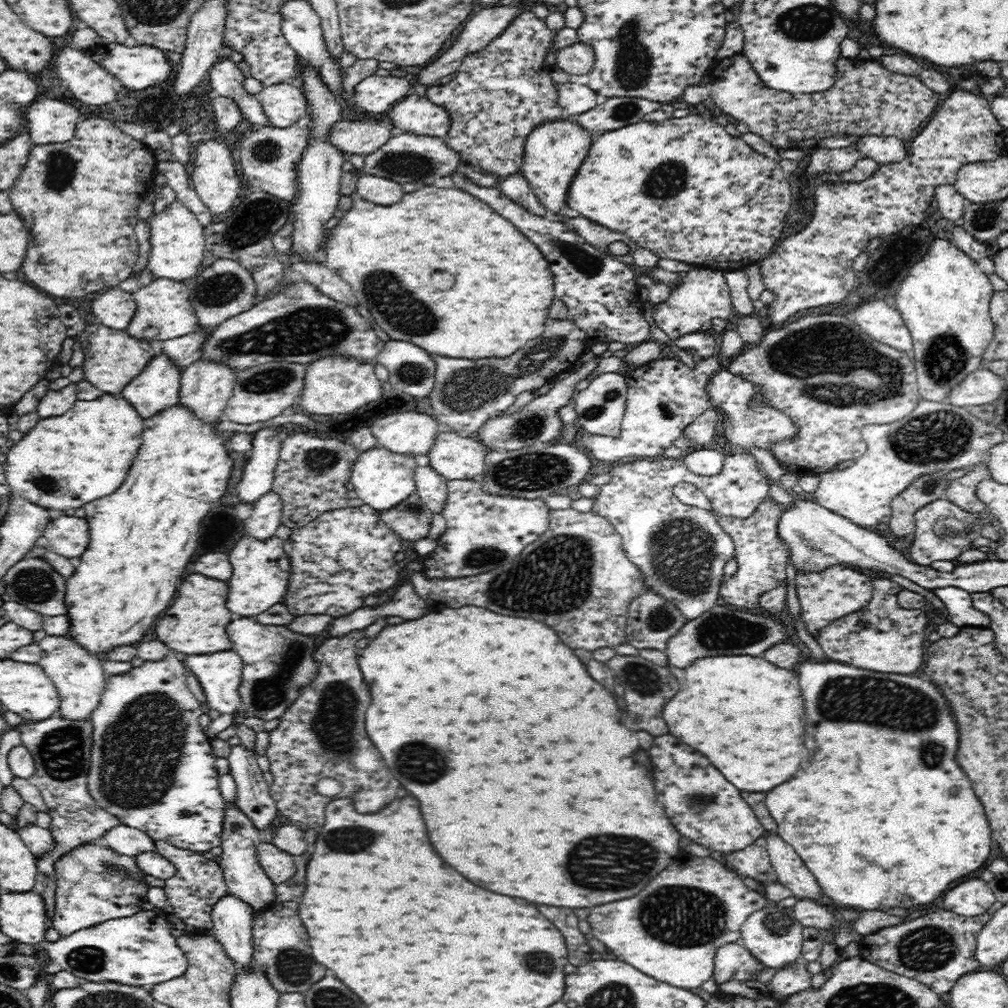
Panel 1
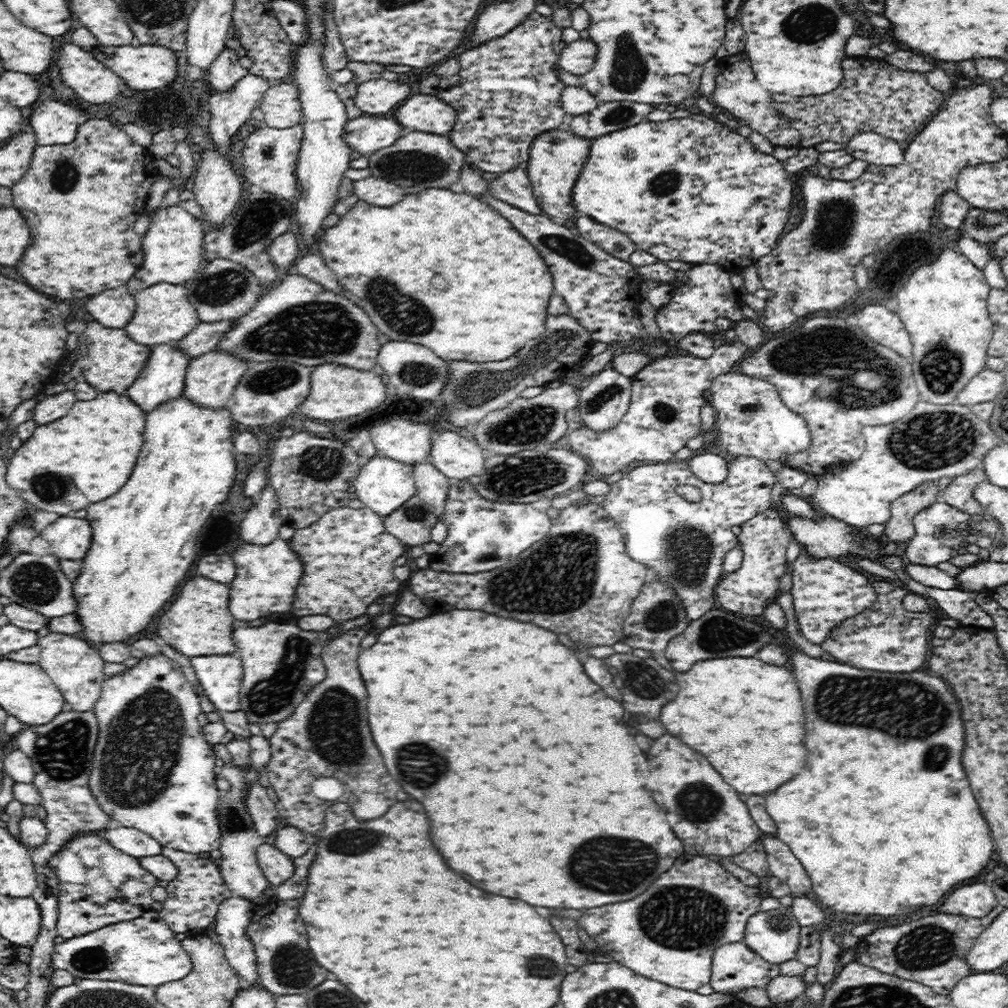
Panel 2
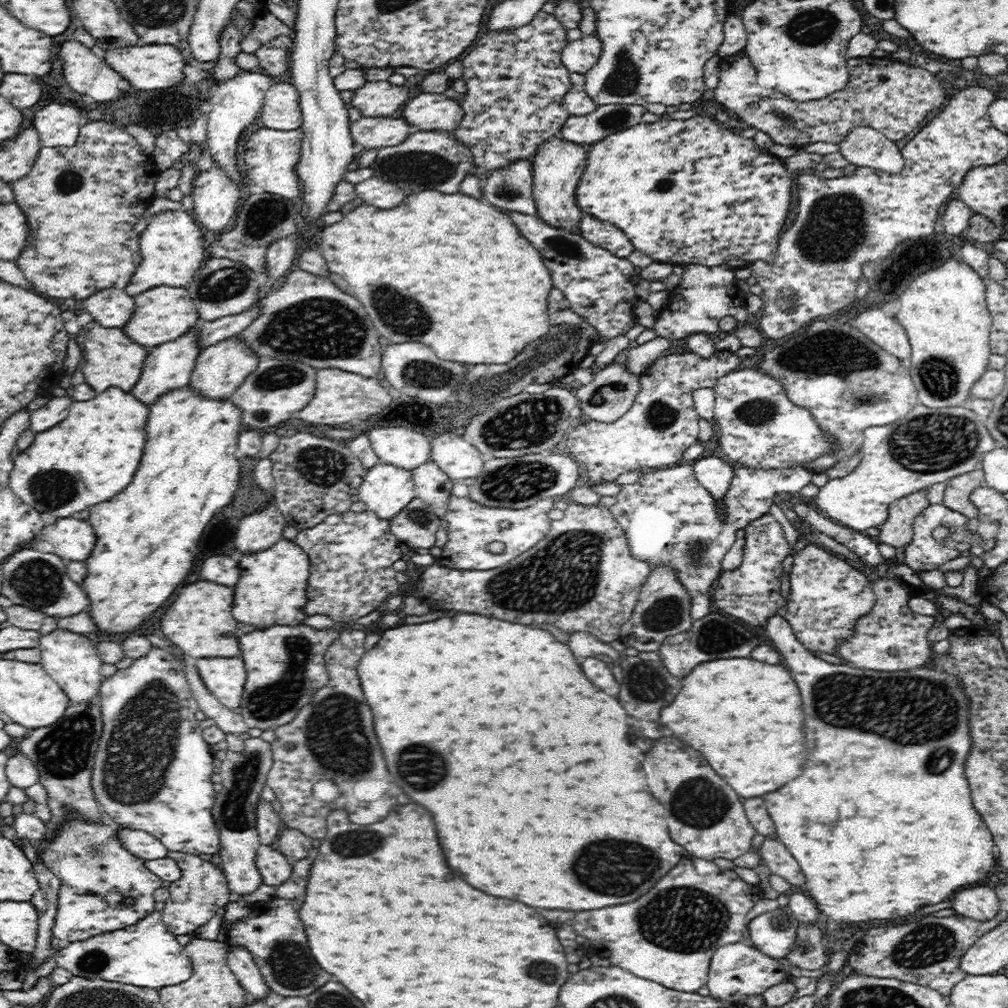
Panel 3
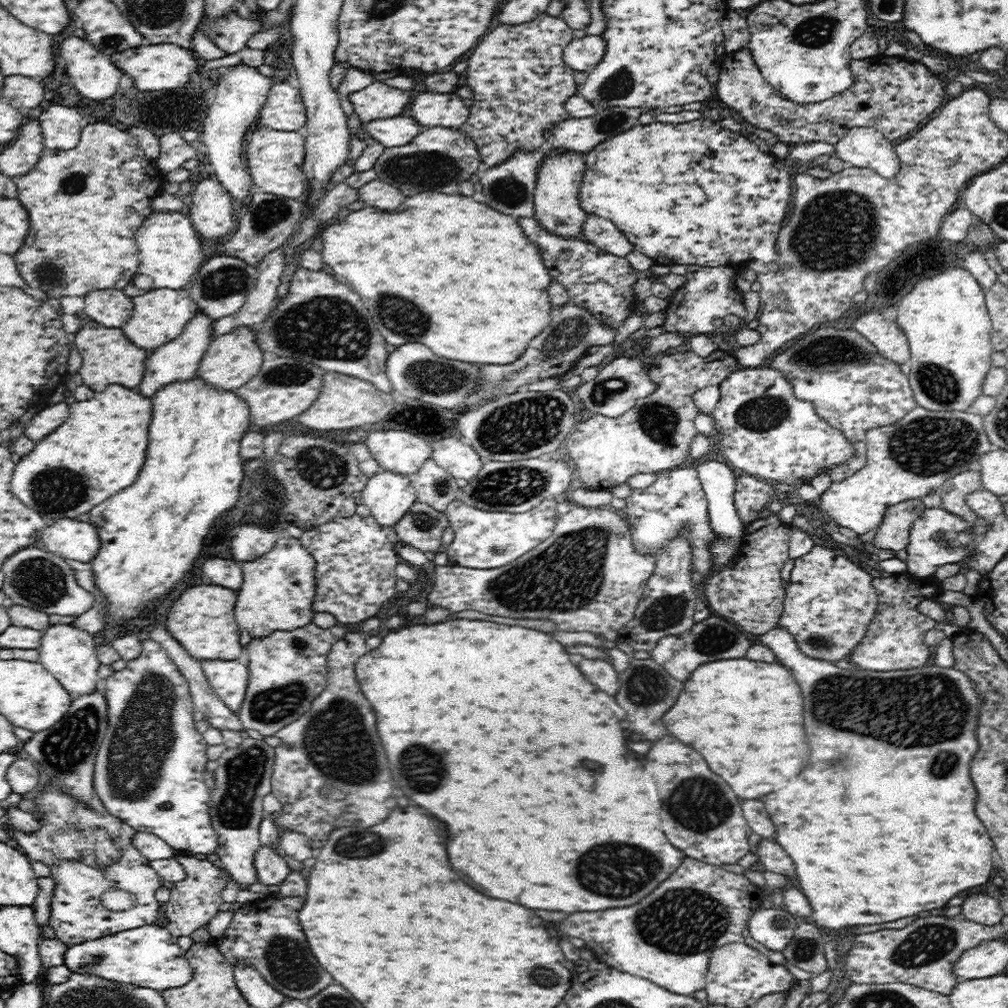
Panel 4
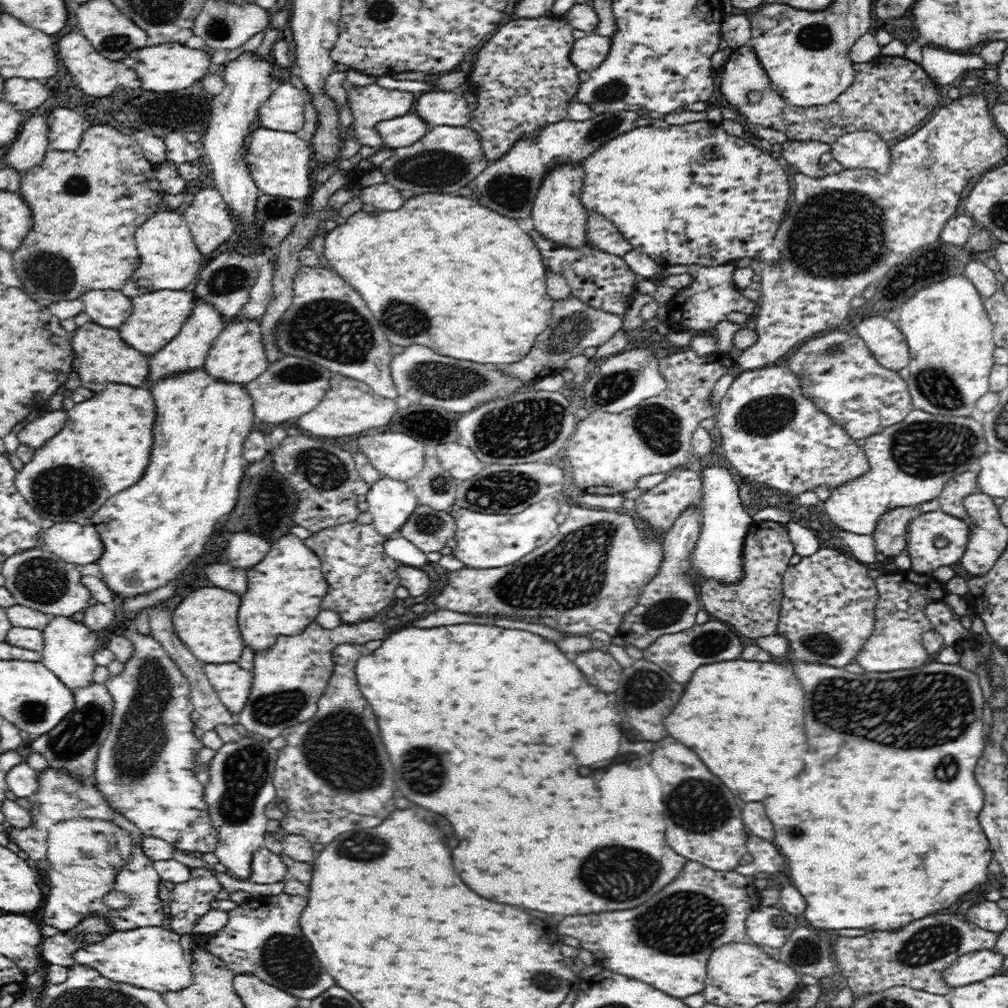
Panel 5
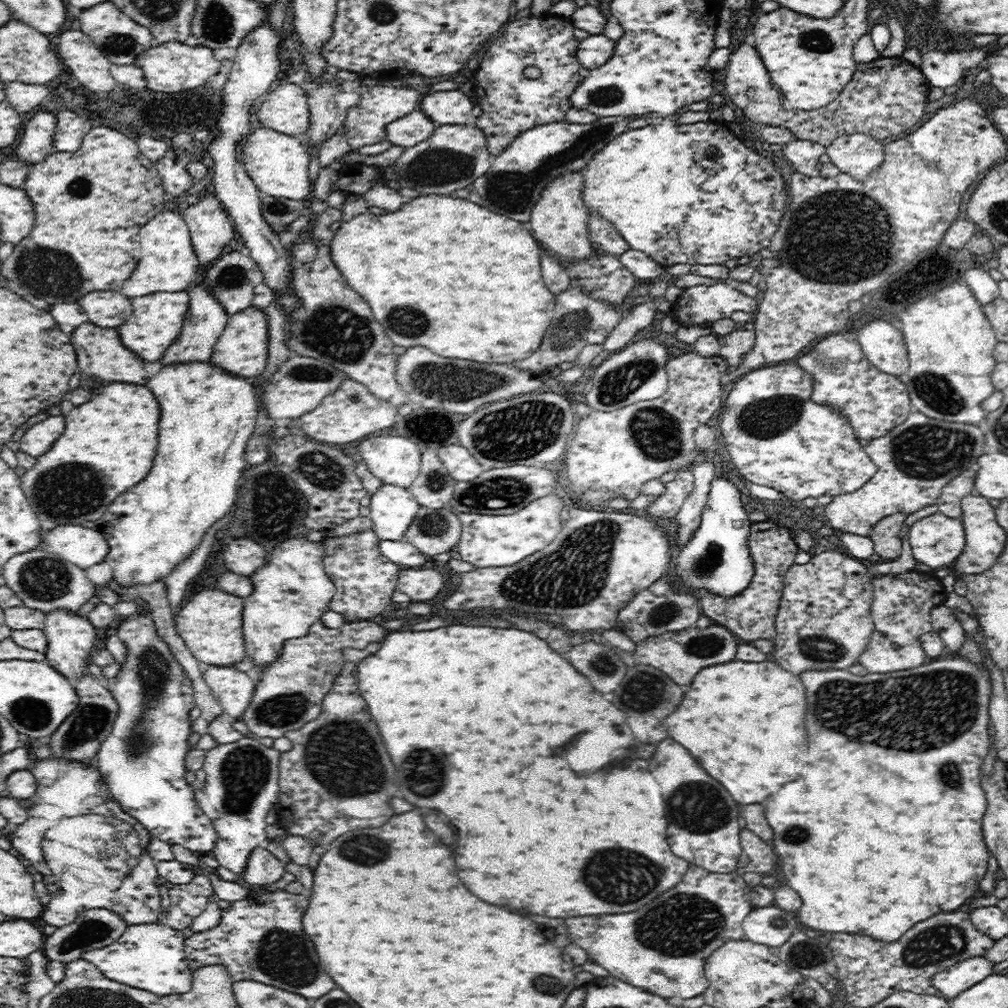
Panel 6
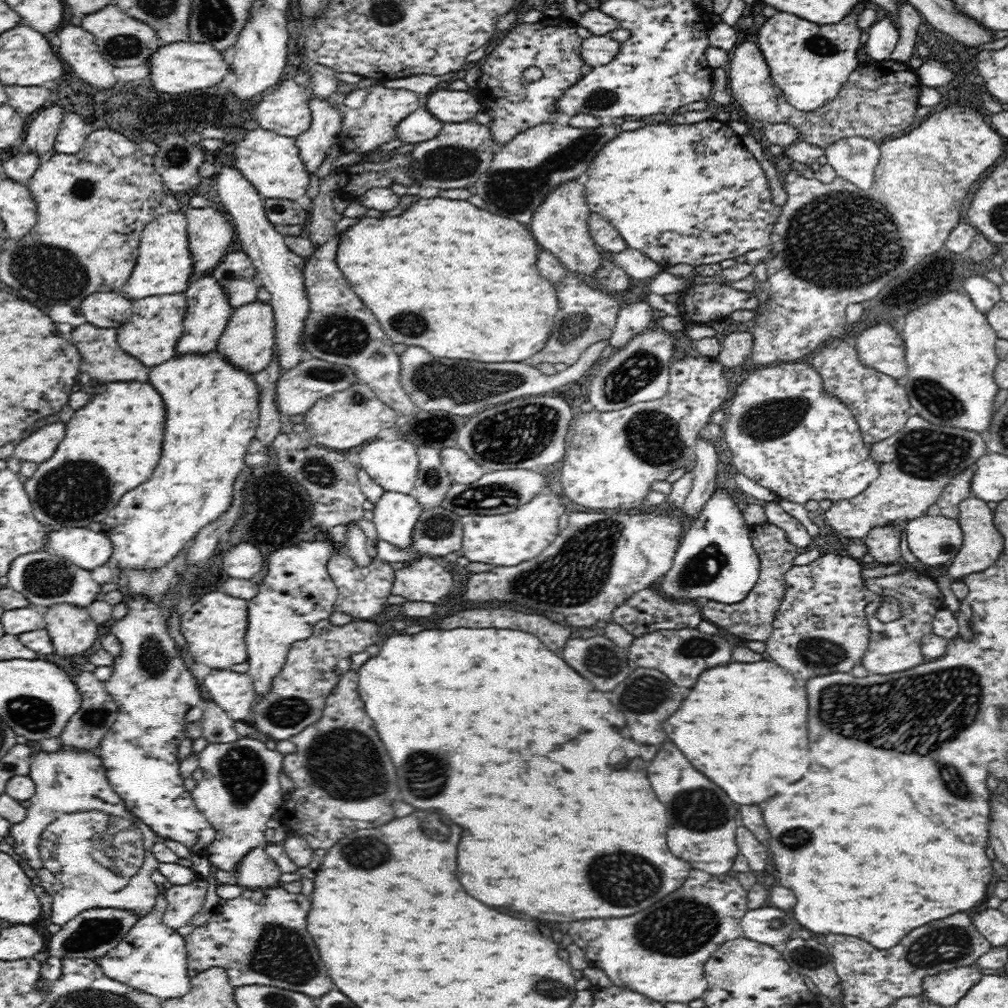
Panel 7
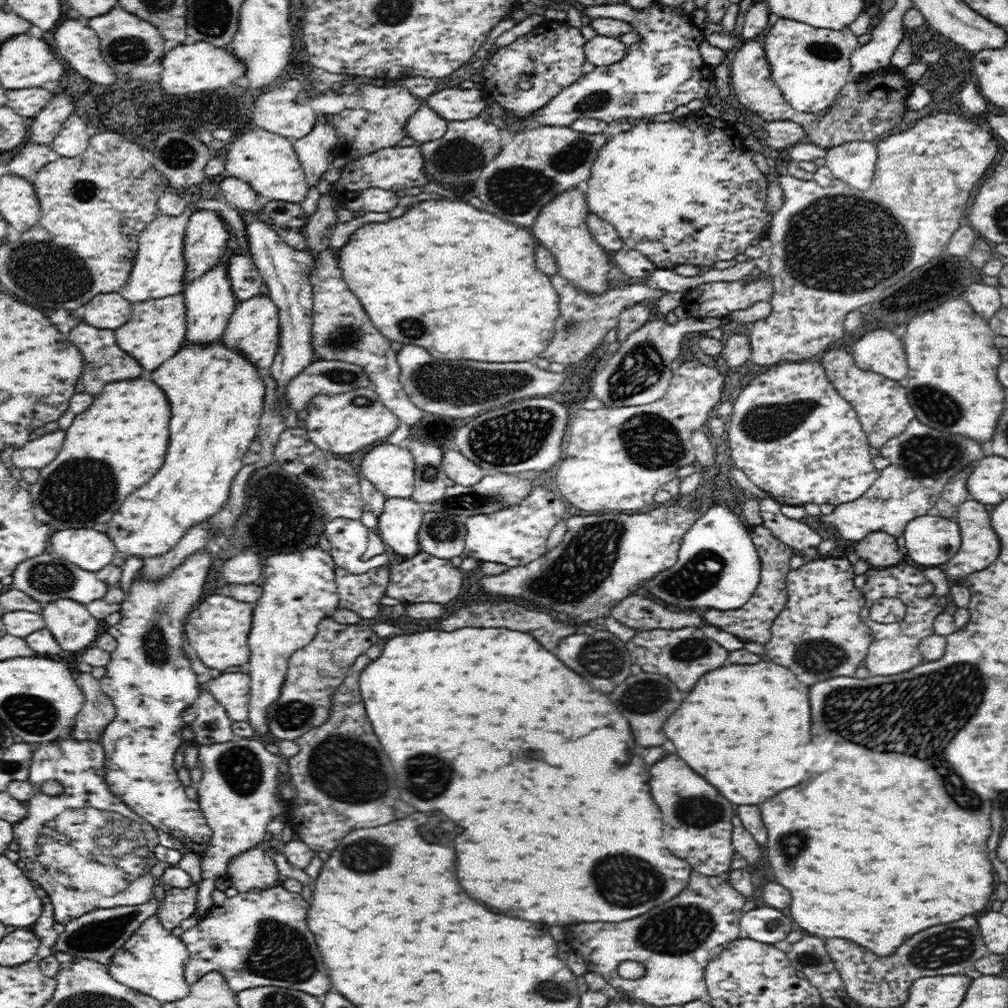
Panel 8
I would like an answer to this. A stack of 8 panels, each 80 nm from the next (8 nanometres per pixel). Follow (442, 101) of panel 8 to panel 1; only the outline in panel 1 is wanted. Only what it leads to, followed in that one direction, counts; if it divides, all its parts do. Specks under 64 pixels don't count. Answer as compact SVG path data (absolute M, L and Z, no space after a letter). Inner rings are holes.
M417 94L404 97L390 110L389 121L397 132L422 136L444 137L450 130L450 113L430 101L427 96Z

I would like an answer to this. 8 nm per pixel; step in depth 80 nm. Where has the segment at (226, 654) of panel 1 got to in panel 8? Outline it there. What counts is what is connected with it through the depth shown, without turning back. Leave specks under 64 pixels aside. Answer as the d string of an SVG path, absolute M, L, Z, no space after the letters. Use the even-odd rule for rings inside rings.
M246 670L216 674L206 683L209 691L224 707L226 714L233 721L248 720L250 700L250 675Z

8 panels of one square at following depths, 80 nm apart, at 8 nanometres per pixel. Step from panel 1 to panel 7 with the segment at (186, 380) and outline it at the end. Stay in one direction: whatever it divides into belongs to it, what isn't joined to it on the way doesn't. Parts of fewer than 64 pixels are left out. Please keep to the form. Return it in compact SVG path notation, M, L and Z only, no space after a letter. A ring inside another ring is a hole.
M254 300L250 304L242 304L233 310L215 350L224 354L224 358L227 358L232 364L253 375L255 372L264 370L274 358L275 335L275 316L271 304Z

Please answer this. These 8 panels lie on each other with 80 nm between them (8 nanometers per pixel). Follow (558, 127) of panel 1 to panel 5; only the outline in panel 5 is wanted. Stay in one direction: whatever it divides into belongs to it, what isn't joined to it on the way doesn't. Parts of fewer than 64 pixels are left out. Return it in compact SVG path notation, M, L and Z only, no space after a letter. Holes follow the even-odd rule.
M576 163L575 165L562 165L555 169L546 176L546 180L542 182L542 187L538 189L538 194L534 199L531 210L534 230L538 231L542 237L566 249L586 247L588 245L586 208L580 202L585 176L582 166Z

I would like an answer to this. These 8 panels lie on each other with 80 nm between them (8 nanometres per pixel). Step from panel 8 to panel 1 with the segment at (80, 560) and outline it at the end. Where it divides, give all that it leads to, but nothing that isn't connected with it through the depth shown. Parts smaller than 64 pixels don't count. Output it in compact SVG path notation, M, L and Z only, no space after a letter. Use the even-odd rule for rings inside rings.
M68 513L48 522L42 537L55 554L78 561L88 546L88 530L85 518L70 516Z

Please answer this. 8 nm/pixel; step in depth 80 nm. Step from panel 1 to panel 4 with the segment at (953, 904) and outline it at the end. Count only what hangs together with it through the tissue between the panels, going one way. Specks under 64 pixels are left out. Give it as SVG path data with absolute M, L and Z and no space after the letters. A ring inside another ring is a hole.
M986 893L971 894L961 906L961 910L964 918L984 926L1000 924L1006 915L998 903L998 899L994 899Z

